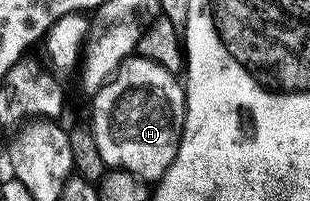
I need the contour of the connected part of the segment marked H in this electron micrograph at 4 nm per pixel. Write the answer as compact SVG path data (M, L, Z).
M130 56L92 98L91 129L106 167L126 170L150 184L161 179L179 152L185 127L185 88L178 75L146 58Z

